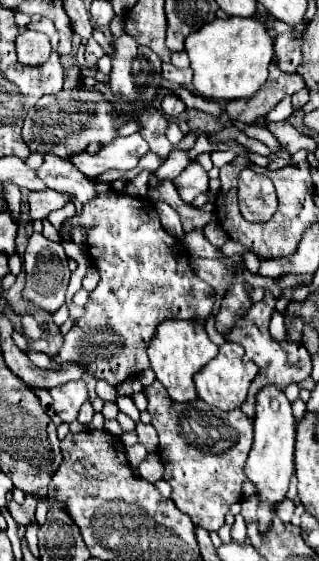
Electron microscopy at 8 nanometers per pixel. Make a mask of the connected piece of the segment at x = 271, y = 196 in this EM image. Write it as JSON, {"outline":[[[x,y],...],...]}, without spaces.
{"outline":[[[243,167],[239,173],[241,215],[253,223],[265,223],[277,211],[277,195],[269,177]]]}

